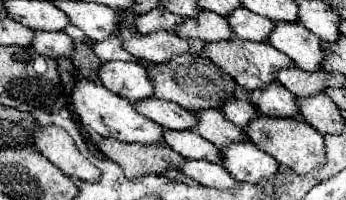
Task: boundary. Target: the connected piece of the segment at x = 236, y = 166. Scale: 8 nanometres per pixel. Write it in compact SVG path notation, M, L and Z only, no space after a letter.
M234 144L220 148L224 156L224 168L240 182L260 184L262 180L274 180L278 176L278 162L270 154L264 154L254 144Z

